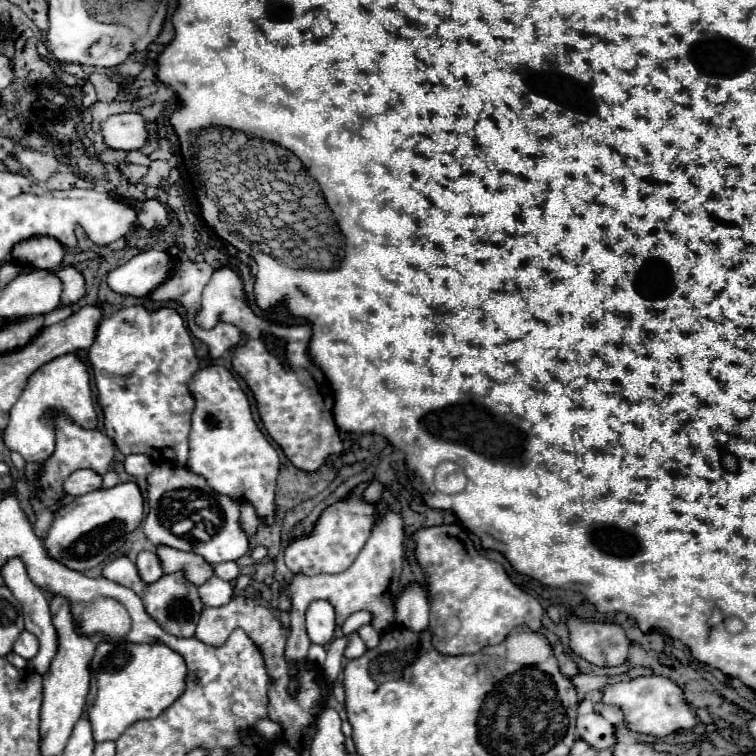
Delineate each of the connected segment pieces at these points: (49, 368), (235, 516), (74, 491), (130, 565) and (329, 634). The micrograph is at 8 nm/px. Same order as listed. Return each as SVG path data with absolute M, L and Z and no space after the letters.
M62 354L52 362L46 362L28 378L24 392L18 402L10 408L10 422L4 430L4 444L8 450L16 450L24 456L26 462L44 462L54 452L54 426L46 420L46 408L60 408L70 414L74 422L82 428L96 428L98 414L94 410L92 386L88 366L82 362L78 354Z
M162 462L148 474L148 516L142 528L152 546L196 552L210 564L238 560L250 552L250 538L240 522L240 502L216 494L200 474L172 462Z
M76 470L64 482L64 492L70 496L82 496L102 488L102 476L94 470Z
M120 556L112 562L108 562L102 570L102 576L120 584L120 586L126 586L126 588L134 590L140 596L144 596L144 592L146 592L146 582L140 578L140 574L136 570L136 564L128 556Z
M316 600L310 604L306 614L308 636L314 644L328 644L334 638L336 628L336 612L328 600Z

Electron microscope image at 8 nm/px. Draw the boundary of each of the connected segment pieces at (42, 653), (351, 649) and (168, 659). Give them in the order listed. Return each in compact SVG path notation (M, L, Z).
M12 558L6 562L6 566L2 568L2 576L4 576L4 584L12 590L12 594L18 598L18 602L22 604L22 610L24 610L24 622L26 622L26 630L36 634L36 638L40 640L40 650L36 654L36 658L30 660L30 668L36 670L38 674L46 674L52 658L56 656L56 650L58 650L58 638L56 638L56 628L52 626L52 614L50 614L50 606L48 606L48 600L44 596L44 592L32 584L32 580L28 578L26 574L26 568L22 564L20 558Z
M358 632L348 634L348 646L346 646L344 656L346 656L346 658L358 658L358 656L362 656L364 652L366 652L366 646L364 646L362 638L358 636Z
M100 642L90 664L90 692L88 692L88 720L96 742L118 740L128 726L138 720L160 716L186 686L186 662L170 646L162 642Z

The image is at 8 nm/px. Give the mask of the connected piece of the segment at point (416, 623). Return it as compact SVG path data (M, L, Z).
M410 582L394 604L396 622L400 626L420 632L428 626L428 612L430 612L430 602L424 588L418 582Z

